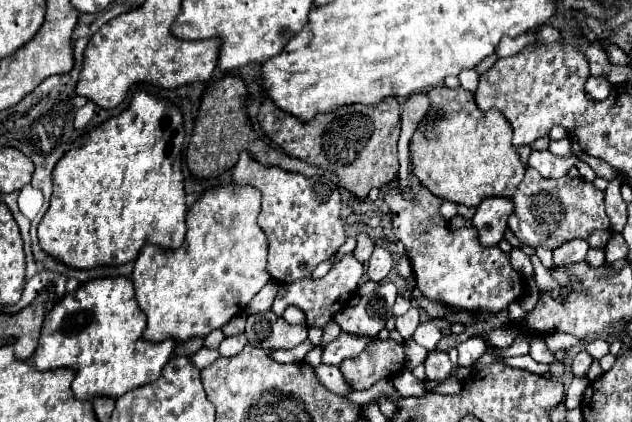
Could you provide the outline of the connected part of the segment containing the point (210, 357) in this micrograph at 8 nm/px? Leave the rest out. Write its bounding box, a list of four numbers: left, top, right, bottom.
[191,346,219,370]

